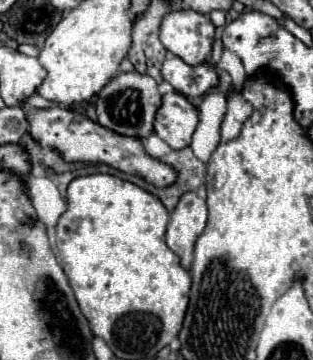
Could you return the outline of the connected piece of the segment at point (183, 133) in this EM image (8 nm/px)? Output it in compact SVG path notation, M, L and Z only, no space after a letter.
M181 93L163 95L163 105L155 117L155 133L171 147L185 149L199 125L197 107Z

